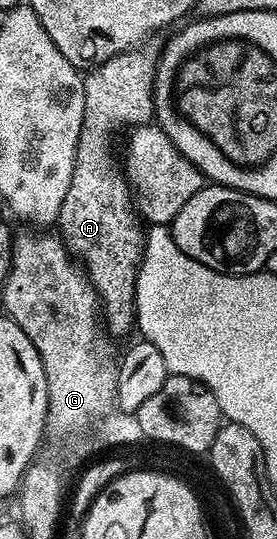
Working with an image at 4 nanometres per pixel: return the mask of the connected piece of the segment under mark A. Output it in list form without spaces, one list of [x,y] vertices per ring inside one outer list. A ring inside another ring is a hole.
[[[149,38],[143,44],[131,48],[129,52],[120,52],[114,58],[110,58],[106,62],[97,64],[83,77],[84,82],[84,121],[82,122],[82,130],[78,138],[78,150],[76,151],[76,161],[74,162],[74,178],[70,178],[70,190],[66,190],[66,198],[62,198],[62,206],[60,207],[60,219],[58,221],[58,232],[62,237],[65,246],[73,257],[78,258],[82,265],[83,271],[86,273],[88,280],[92,284],[92,289],[96,291],[96,299],[99,307],[102,309],[102,320],[108,328],[116,336],[124,336],[128,331],[133,331],[136,323],[136,279],[138,278],[138,270],[140,269],[140,260],[144,256],[144,238],[146,235],[145,229],[140,229],[142,225],[141,217],[138,215],[134,207],[134,197],[128,187],[128,182],[125,173],[122,171],[121,165],[112,157],[112,139],[115,138],[116,132],[131,130],[140,127],[141,124],[147,124],[153,119],[156,107],[152,101],[152,91],[156,85],[156,66],[160,59],[162,51],[161,41],[156,41],[156,38]]]

